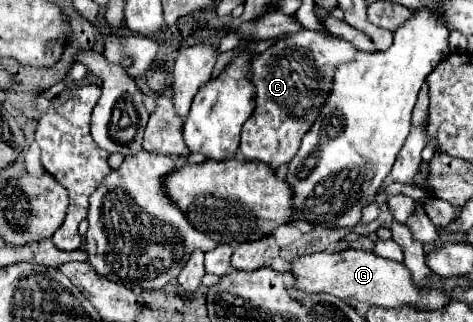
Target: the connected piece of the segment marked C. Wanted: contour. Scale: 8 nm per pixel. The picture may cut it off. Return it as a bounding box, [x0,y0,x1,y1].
[239,30,355,168]

